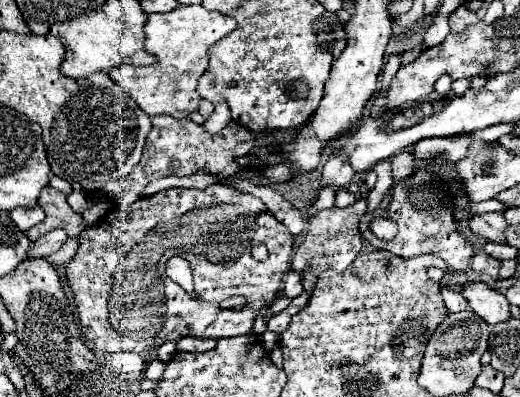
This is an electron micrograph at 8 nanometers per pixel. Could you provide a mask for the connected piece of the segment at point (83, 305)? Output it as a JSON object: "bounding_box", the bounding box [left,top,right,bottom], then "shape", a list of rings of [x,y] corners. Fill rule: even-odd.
{"bounding_box":[66,184,294,352],"shape":[[[214,184],[206,190],[196,188],[168,188],[164,192],[138,198],[132,206],[120,206],[102,220],[82,232],[82,242],[76,256],[66,264],[66,278],[70,282],[80,328],[86,342],[100,352],[156,352],[164,342],[178,342],[182,336],[198,338],[232,338],[248,334],[254,326],[256,314],[270,306],[282,288],[282,278],[290,270],[294,254],[294,236],[280,224],[260,198],[244,194],[226,184]],[[256,242],[266,244],[270,256],[266,262],[254,262],[250,250]],[[182,256],[190,262],[196,276],[196,294],[202,302],[194,302],[166,272],[166,260]],[[244,296],[246,306],[240,310],[220,308],[222,300]]]}

